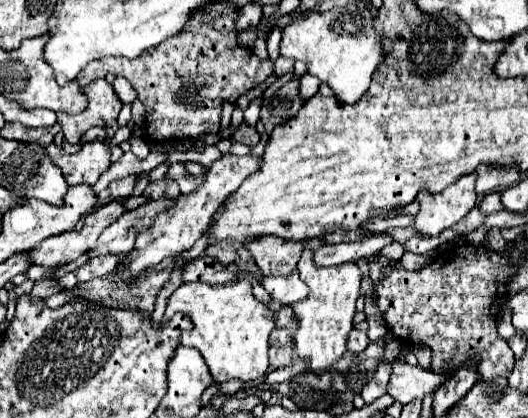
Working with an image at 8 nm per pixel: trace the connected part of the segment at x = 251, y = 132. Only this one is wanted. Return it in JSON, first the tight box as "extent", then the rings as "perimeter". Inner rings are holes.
{"extent":[231,125,259,145],"perimeter":[[[241,125],[235,133],[233,133],[233,137],[231,137],[233,141],[243,141],[243,143],[251,143],[251,145],[257,145],[259,143],[259,133],[255,131],[255,129],[251,129],[251,127],[245,127],[245,125]]]}

